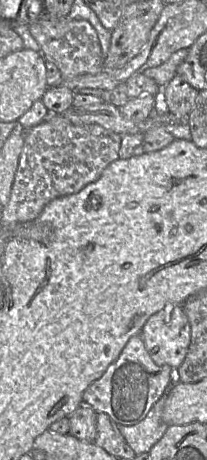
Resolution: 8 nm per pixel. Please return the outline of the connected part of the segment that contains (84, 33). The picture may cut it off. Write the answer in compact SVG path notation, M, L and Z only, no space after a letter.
M68 16L60 19L47 19L29 25L32 36L41 46L41 54L45 60L52 61L61 71L63 79L82 74L98 74L104 69L98 34L87 20L74 20Z

